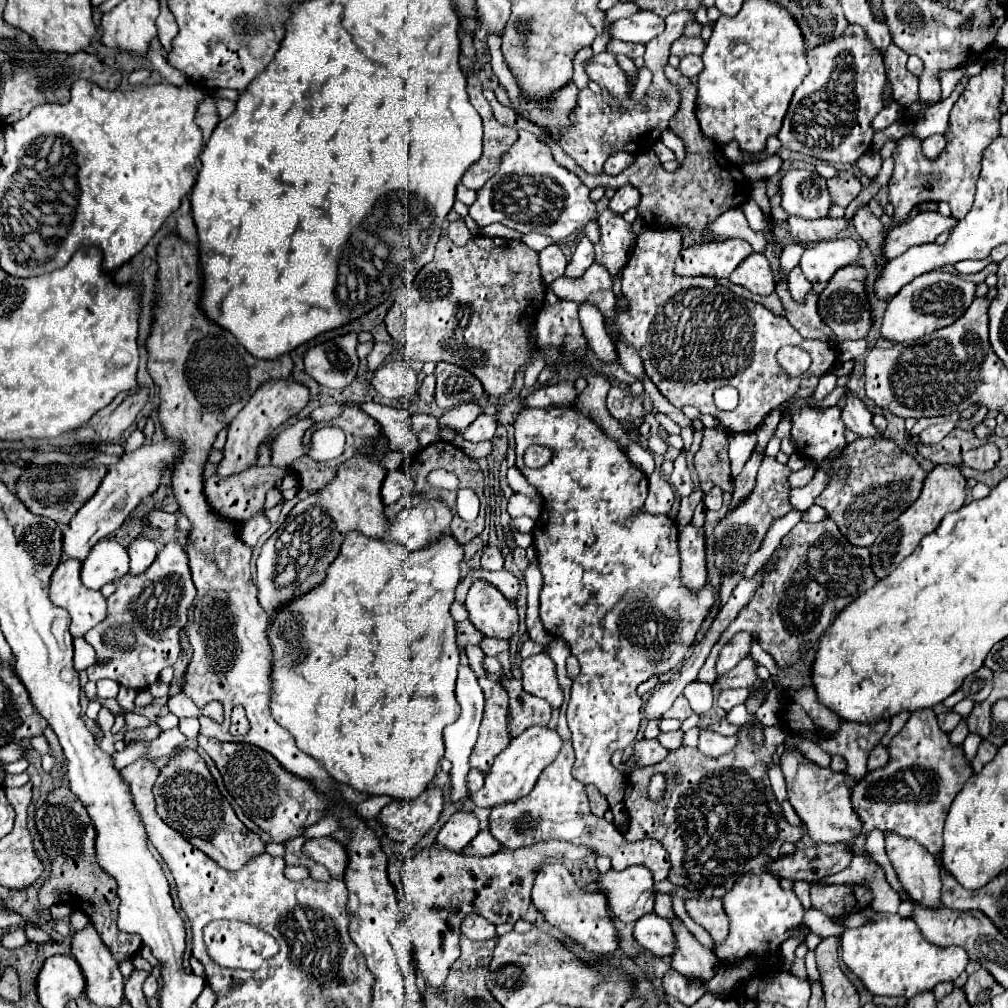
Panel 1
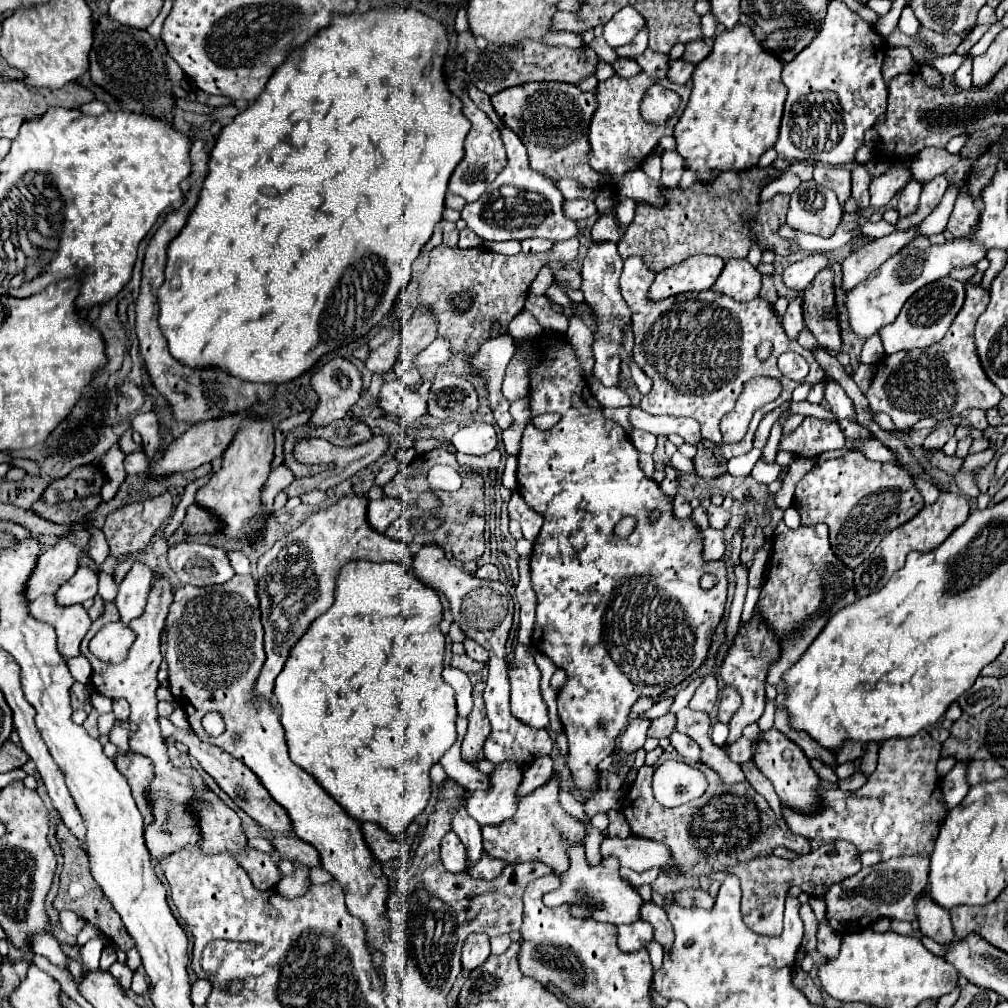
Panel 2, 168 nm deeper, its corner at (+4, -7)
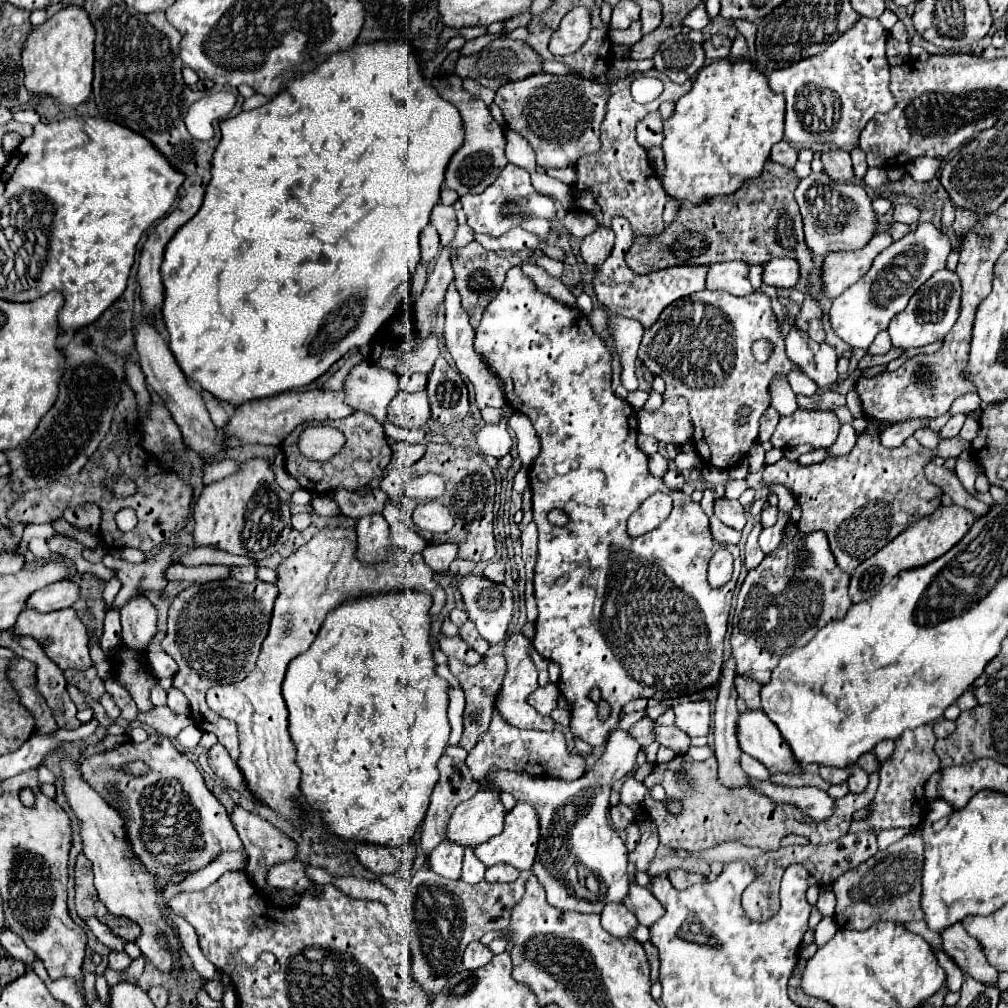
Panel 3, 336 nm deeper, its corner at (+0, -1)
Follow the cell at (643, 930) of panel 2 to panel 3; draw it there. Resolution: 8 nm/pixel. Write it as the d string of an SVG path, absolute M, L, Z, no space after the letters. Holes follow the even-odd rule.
M623 903L605 905L605 909L601 911L601 925L615 937L627 937L637 927L637 917L629 913Z

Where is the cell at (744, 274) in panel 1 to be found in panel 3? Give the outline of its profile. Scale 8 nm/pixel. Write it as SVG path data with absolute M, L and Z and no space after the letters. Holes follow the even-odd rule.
M743 261L713 263L707 271L707 289L727 291L739 297L753 293L753 287L749 283L749 265Z

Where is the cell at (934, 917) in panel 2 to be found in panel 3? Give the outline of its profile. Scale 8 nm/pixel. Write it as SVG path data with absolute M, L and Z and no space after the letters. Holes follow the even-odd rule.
M953 925L947 927L943 933L943 951L975 981L987 983L987 985L995 985L999 971L993 969L985 955L983 949L979 945L977 939L969 937L969 933L965 933L963 925Z

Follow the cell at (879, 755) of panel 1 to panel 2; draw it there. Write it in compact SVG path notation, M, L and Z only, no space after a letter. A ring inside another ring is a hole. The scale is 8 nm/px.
M857 769L849 779L839 781L839 789L843 789L843 791L857 791L857 789L867 781L867 779L869 779L869 777Z

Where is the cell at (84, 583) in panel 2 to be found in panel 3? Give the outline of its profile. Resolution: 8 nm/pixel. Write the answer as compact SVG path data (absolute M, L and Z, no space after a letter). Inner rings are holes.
M57 581L29 595L27 607L39 613L71 607L79 597L79 587L73 581Z

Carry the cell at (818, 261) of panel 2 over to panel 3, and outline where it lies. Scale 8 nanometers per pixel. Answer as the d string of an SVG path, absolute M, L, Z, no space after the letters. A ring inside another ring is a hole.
M777 257L765 263L761 281L771 287L793 287L799 281L799 263L789 257Z

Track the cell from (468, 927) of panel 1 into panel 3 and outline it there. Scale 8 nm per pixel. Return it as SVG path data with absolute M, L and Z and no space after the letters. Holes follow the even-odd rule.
M471 941L465 949L465 955L463 955L463 967L473 971L477 967L487 965L491 961L491 957L493 957L493 953L489 951L487 945L483 945L481 941Z

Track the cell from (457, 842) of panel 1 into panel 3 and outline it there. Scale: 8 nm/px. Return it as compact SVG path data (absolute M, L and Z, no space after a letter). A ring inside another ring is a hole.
M443 841L429 855L429 869L451 881L461 879L461 865L463 865L463 847L449 841Z

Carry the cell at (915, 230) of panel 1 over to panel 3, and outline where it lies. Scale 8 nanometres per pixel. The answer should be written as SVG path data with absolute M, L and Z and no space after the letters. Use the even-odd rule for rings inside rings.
M887 231L877 233L863 249L857 251L837 251L829 253L821 265L823 293L827 299L835 299L849 285L857 283L861 275L865 275L873 263L873 259L893 243Z

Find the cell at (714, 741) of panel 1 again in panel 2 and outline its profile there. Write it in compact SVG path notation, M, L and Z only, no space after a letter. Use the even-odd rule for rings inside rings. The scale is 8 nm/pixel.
M675 731L669 739L671 739L671 745L677 749L677 753L679 753L681 757L685 757L685 761L691 761L691 763L699 761L699 757L701 757L699 749L701 749L701 747L699 747L693 739L689 739L685 733Z

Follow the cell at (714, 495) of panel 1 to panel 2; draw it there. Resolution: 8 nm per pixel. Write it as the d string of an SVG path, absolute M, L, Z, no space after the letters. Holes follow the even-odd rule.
M709 505L707 515L709 515L711 527L715 527L715 529L723 529L729 521L729 511L725 511L723 507L717 507L717 505Z

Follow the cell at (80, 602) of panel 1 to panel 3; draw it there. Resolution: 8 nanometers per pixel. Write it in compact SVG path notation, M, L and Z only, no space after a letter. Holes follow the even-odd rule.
M25 609L11 633L15 637L33 637L45 651L45 655L57 663L57 667L61 671L87 671L93 661L89 657L89 635L87 635L87 629L85 625L81 625L81 621L77 619L75 611L73 609L61 609L61 611L51 611L51 613L37 613L37 611L31 611L31 609Z

